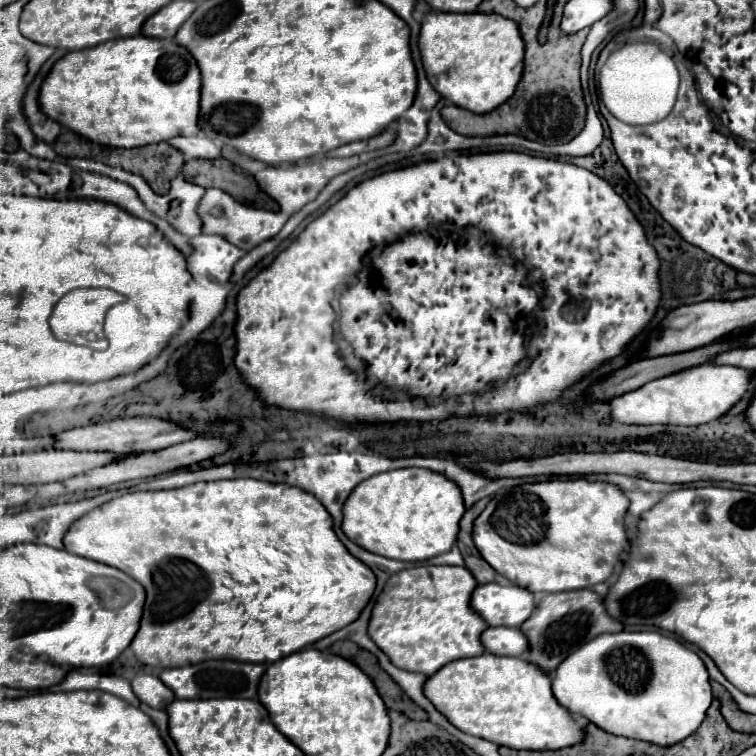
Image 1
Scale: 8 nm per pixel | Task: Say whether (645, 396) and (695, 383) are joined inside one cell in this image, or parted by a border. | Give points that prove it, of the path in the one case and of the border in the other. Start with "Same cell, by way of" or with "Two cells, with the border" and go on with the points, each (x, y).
Same cell, by way of (653, 405)

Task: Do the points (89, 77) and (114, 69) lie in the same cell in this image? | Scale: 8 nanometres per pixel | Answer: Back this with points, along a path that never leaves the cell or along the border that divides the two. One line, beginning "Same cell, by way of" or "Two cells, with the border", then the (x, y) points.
Same cell, by way of (102, 73)

